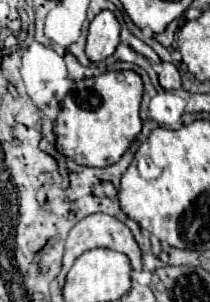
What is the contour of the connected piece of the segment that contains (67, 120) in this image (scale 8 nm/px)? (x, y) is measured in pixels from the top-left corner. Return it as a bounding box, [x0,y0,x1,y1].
[55,69,143,167]

